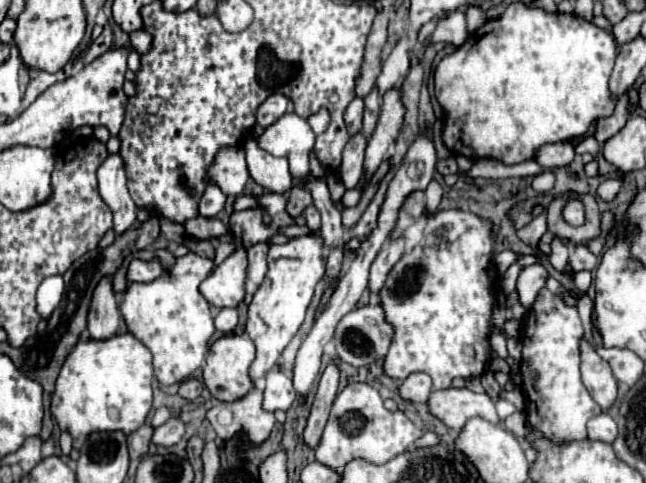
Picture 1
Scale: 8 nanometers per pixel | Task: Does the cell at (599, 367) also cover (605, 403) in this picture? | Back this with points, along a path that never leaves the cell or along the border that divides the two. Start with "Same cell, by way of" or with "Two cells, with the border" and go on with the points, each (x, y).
Same cell, by way of (609, 390)

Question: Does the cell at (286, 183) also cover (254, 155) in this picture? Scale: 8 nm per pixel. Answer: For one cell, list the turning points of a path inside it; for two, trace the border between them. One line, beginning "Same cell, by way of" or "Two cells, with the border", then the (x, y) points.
Same cell, by way of (280, 179)

